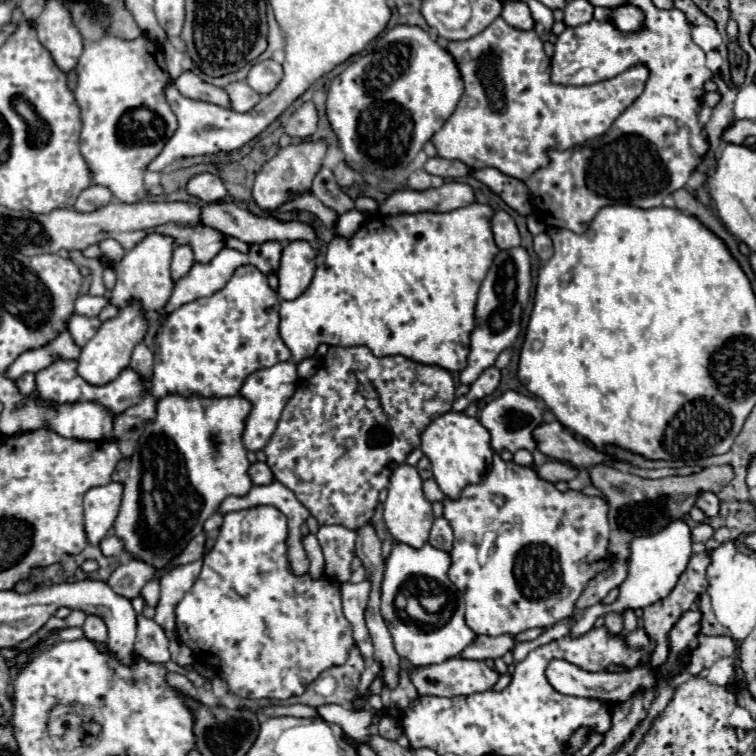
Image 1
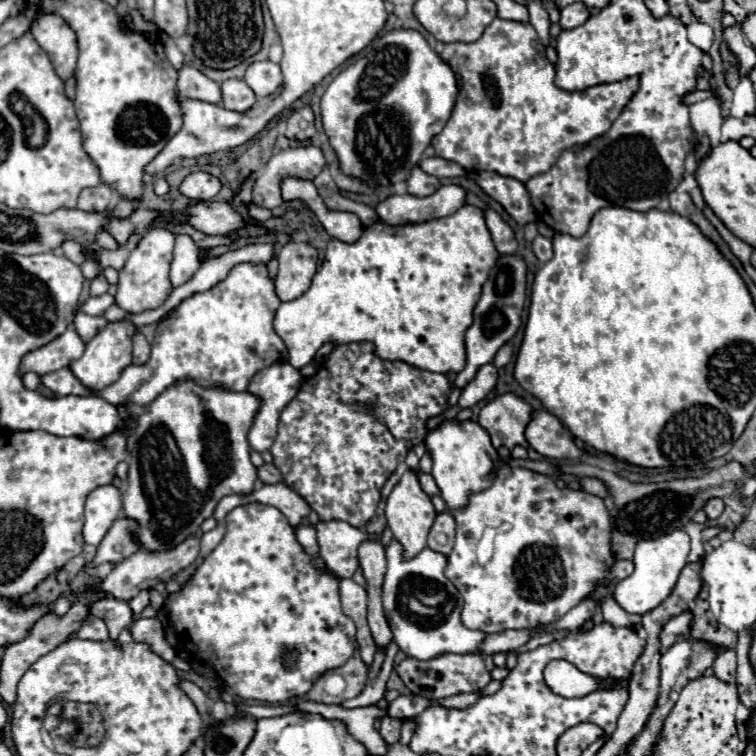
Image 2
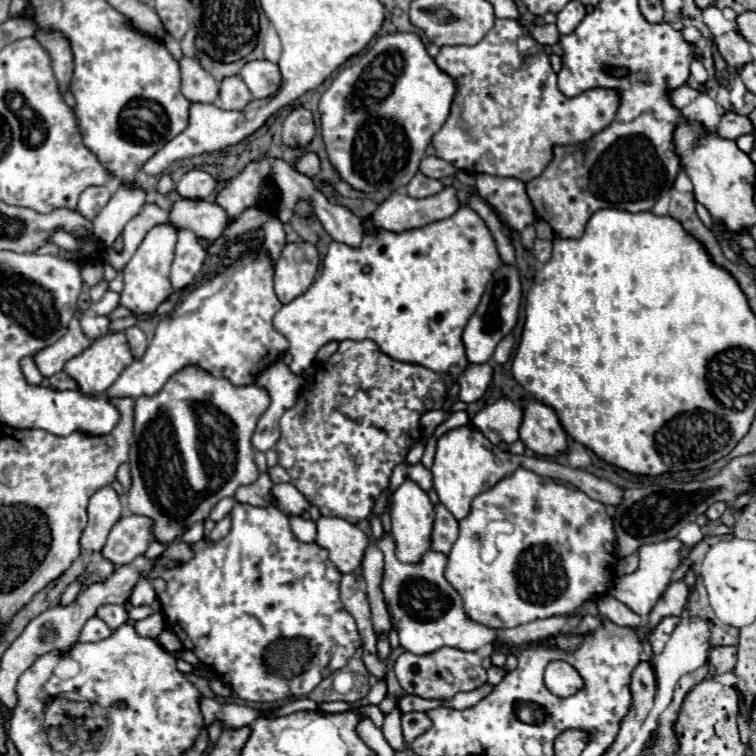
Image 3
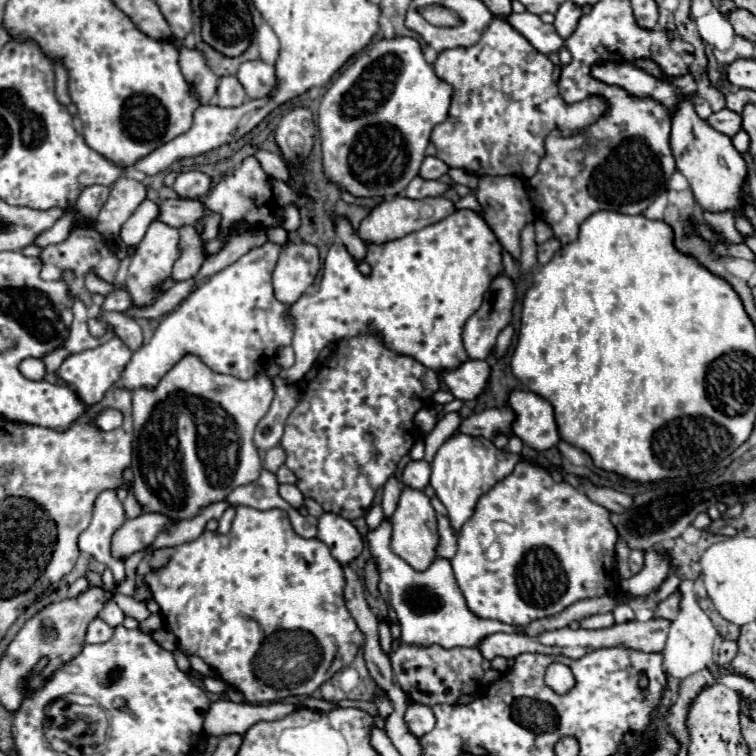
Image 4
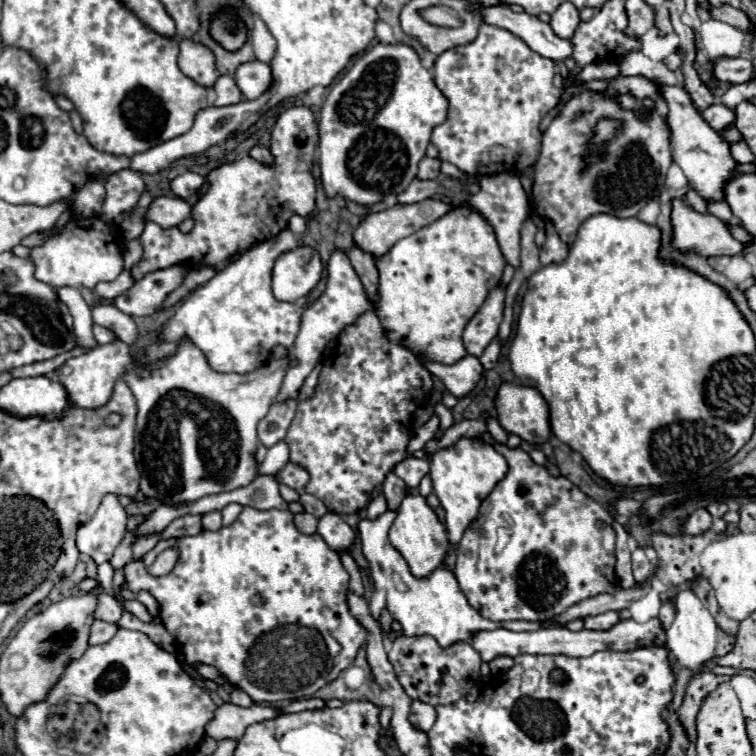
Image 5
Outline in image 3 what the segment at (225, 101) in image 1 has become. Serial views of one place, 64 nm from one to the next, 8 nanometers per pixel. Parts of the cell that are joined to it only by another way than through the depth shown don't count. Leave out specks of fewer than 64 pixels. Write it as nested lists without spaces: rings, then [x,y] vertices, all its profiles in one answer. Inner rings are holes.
[[[194,58],[180,60],[180,74],[182,94],[190,102],[214,102],[218,98],[218,82]]]

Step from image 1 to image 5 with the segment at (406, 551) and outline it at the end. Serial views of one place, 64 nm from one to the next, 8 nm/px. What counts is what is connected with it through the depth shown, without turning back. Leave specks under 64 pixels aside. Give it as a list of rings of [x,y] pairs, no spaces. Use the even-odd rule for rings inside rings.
[[[386,512],[384,516],[376,520],[362,520],[358,524],[358,534],[362,542],[362,552],[370,564],[370,574],[374,580],[376,590],[386,592],[386,604],[388,610],[392,612],[394,620],[402,624],[402,634],[404,636],[432,636],[442,648],[448,648],[456,642],[470,642],[474,634],[482,630],[496,630],[496,628],[506,628],[512,632],[522,632],[522,630],[538,630],[540,626],[546,626],[542,622],[492,622],[488,618],[482,618],[466,600],[466,596],[460,592],[456,576],[452,570],[442,564],[438,566],[430,576],[426,578],[416,578],[406,560],[400,556],[396,548],[392,548],[388,540],[388,530],[392,526],[392,520],[396,518],[394,512]]]

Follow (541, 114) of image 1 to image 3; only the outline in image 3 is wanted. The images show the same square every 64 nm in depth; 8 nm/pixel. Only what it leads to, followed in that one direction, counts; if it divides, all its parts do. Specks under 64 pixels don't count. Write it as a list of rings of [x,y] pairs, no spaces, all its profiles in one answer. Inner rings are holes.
[[[498,18],[488,34],[474,46],[444,46],[436,56],[436,64],[456,80],[456,96],[446,124],[432,138],[432,146],[438,158],[452,162],[458,170],[468,174],[484,172],[528,182],[540,176],[552,162],[554,146],[580,144],[602,132],[614,120],[620,104],[620,92],[606,88],[592,88],[574,98],[564,96],[556,86],[556,76],[544,46],[516,20]]]

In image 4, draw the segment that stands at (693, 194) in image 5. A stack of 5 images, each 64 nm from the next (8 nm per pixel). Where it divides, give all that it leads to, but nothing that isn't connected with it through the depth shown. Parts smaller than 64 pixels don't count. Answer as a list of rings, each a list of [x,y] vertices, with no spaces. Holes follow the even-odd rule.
[[[700,209],[698,216],[707,222],[718,232],[723,233],[724,238],[731,243],[744,243],[744,236],[735,227],[735,214],[732,211],[711,213]]]

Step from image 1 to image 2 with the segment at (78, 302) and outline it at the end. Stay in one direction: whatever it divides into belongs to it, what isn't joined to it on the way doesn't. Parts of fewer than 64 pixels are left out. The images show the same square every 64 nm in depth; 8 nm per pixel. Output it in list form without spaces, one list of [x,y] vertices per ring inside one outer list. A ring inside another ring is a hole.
[[[102,294],[102,296],[98,296],[98,298],[88,298],[88,300],[80,306],[80,310],[86,312],[86,314],[90,314],[90,316],[100,316],[100,314],[104,314],[104,310],[106,310],[110,304],[114,304],[112,296],[110,296],[110,294]]]

